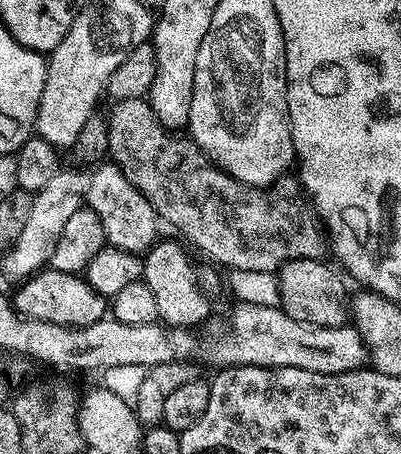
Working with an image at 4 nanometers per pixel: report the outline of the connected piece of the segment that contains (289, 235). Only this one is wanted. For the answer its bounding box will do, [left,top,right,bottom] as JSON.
[107,97,322,274]

